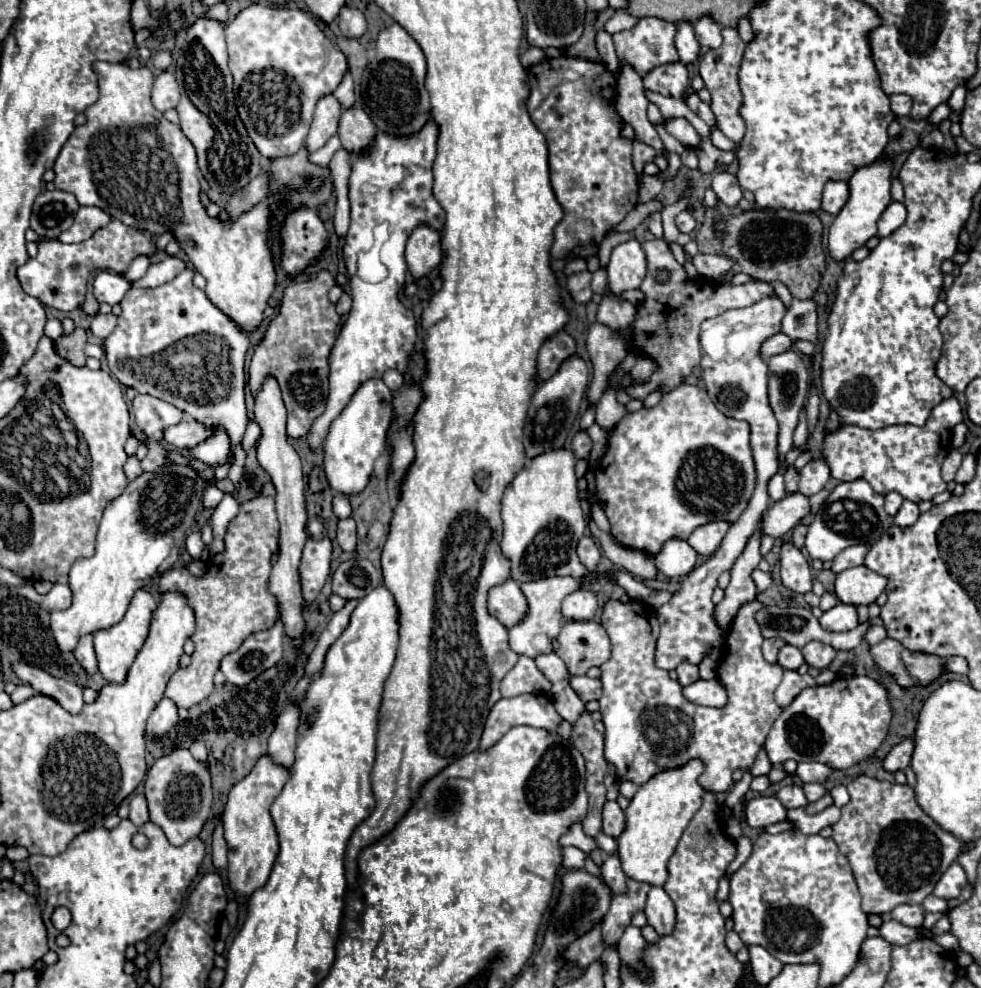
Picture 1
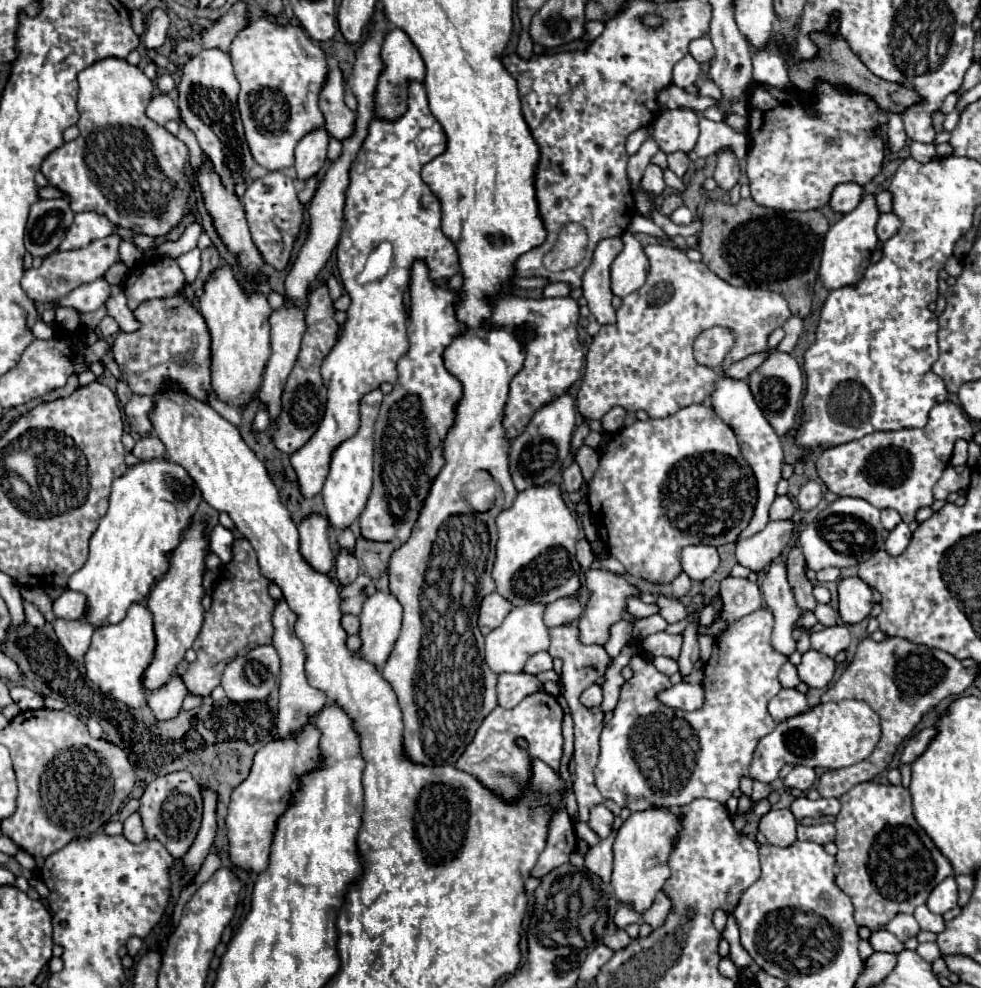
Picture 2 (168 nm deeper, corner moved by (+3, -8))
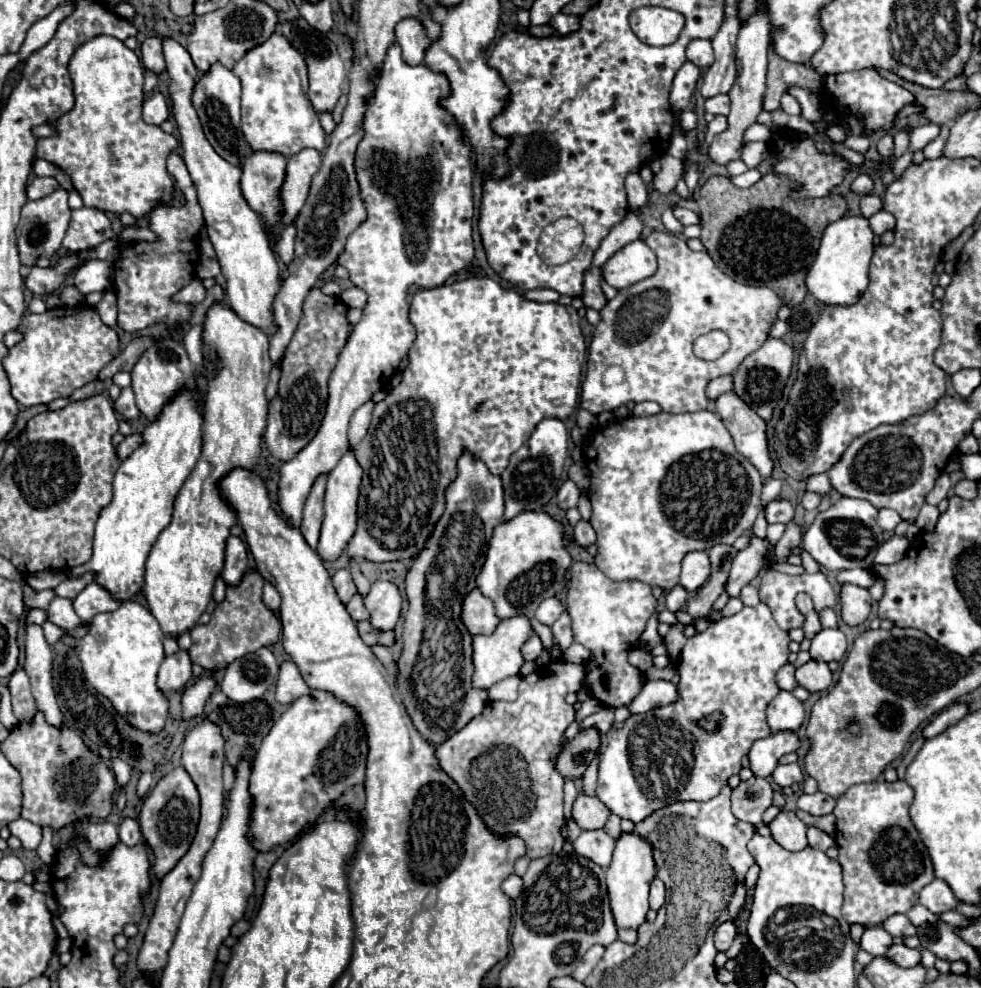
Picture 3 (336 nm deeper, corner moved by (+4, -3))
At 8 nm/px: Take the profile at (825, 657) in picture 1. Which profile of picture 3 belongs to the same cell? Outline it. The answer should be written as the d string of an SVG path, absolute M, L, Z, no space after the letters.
M809 660L797 668L795 678L799 686L807 688L809 692L821 692L831 684L831 670L823 660Z

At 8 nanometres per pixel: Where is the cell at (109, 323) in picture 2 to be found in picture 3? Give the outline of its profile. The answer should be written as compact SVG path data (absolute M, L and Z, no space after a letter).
M105 290L105 298L97 304L97 314L101 316L103 324L115 328L117 326L117 298L111 290Z

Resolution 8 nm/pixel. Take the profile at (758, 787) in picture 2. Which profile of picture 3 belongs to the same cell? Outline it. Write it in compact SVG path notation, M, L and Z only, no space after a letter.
M749 778L747 782L741 782L731 796L733 802L733 814L749 824L759 824L763 812L771 806L773 790L769 780L765 778Z

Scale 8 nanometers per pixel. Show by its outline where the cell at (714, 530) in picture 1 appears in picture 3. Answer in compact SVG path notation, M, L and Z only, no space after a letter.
M703 550L687 552L683 558L683 564L681 564L679 584L687 592L695 592L705 584L705 580L709 580L709 572L711 572L711 562L709 562L707 552L703 552Z

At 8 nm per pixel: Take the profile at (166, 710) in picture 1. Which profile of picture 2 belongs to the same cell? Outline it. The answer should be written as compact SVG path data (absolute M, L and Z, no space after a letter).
M172 673L172 677L168 679L166 685L162 685L160 689L156 689L148 695L148 707L154 711L158 721L164 721L164 719L178 715L186 695L188 695L186 683L182 681L182 677L178 673Z

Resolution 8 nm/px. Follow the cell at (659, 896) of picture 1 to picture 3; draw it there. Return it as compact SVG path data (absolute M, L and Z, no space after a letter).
M655 878L651 882L651 894L649 894L649 902L651 902L651 910L659 910L665 904L665 884Z

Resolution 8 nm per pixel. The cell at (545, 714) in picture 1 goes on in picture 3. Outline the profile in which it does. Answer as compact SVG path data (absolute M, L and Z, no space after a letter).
M565 660L549 662L547 666L537 668L533 674L529 674L529 676L525 676L525 678L521 680L521 684L519 684L519 698L517 698L515 702L489 702L489 704L483 708L483 712L481 712L479 716L475 716L461 732L453 734L449 740L445 740L441 746L435 748L435 754L437 754L437 758L439 758L441 768L459 784L459 788L465 792L467 800L477 808L479 816L481 816L483 822L489 826L489 830L495 832L495 834L501 834L501 836L507 834L507 832L513 832L513 834L517 834L517 836L521 836L521 838L525 840L525 844L527 844L527 854L515 862L515 874L519 874L519 876L523 876L523 874L527 872L529 860L537 860L537 858L541 858L541 856L557 854L557 852L561 852L561 848L563 848L563 844L565 844L565 838L561 836L561 828L563 828L563 824L565 824L565 816L563 816L563 776L561 776L561 772L557 772L555 760L557 760L557 752L561 752L563 732L565 732L565 728L575 720L575 710L573 710L571 704L565 702L565 696L567 696L569 692L577 692L577 690L579 690L579 682L583 680L583 676L585 676L585 668L583 668L583 666L569 664L569 662L565 662Z

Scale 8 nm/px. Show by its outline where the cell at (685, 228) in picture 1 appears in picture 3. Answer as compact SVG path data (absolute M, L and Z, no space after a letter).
M675 206L675 208L673 208L673 214L675 214L675 218L677 218L683 226L699 224L699 216L697 216L693 210L687 210L687 208L681 208L681 206Z

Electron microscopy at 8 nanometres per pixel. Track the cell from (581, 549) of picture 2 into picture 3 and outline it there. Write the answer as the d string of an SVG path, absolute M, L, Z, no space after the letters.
M579 520L579 522L577 522L573 536L575 536L575 542L577 542L581 548L587 548L587 546L595 544L595 530L593 530L593 526L591 526L589 522L585 522L585 520Z

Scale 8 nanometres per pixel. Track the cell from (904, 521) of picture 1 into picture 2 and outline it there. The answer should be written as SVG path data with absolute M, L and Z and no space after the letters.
M900 523L896 529L890 531L890 535L888 535L886 543L884 543L884 551L888 555L892 555L892 557L904 553L906 547L908 547L908 543L910 543L910 537L912 537L910 527L906 523Z

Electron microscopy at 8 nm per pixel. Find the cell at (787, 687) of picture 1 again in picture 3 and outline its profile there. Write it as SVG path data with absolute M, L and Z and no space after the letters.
M781 690L767 706L767 722L771 732L797 730L805 718L803 702L793 696L793 692Z

